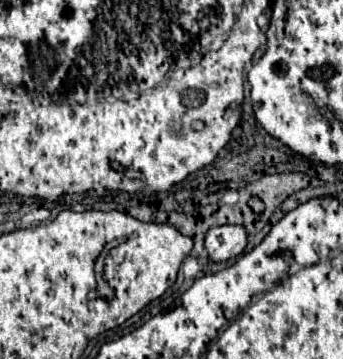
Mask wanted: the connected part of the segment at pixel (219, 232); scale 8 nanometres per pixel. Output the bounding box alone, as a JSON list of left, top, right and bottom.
[205,226,247,262]

